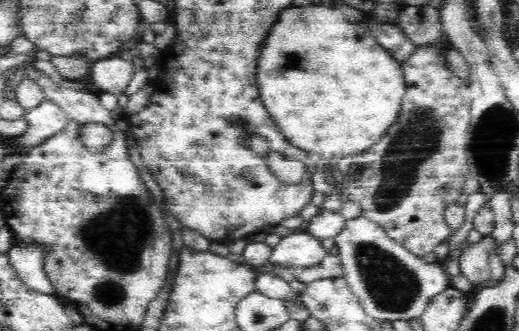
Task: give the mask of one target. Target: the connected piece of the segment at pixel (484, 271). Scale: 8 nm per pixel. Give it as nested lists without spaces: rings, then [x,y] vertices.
[[[490,235],[483,236],[476,244],[465,244],[460,251],[460,274],[465,279],[469,279],[473,286],[490,280],[489,255],[497,252],[497,244]]]

